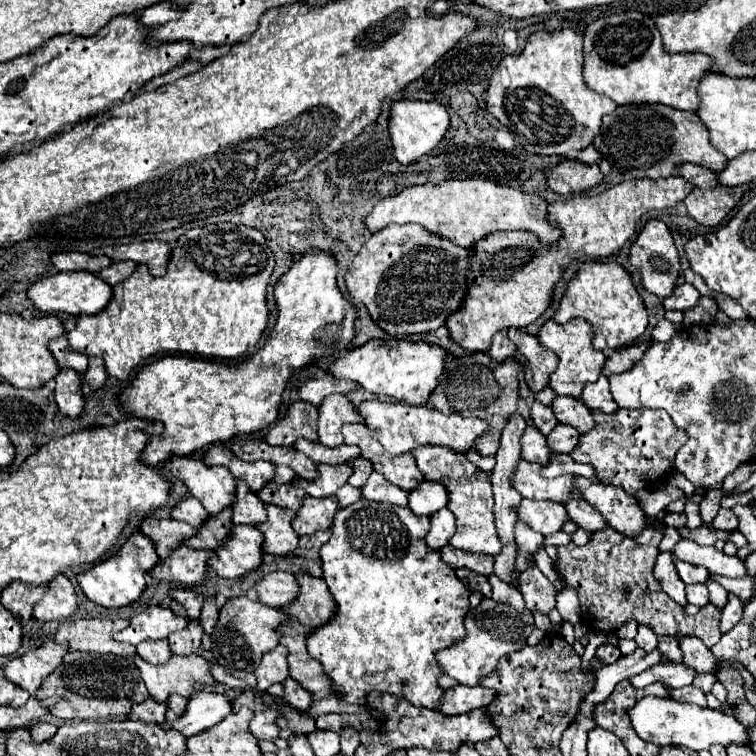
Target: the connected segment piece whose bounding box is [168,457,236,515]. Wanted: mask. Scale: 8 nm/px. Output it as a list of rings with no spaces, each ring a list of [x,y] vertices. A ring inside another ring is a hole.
[[[172,457],[168,465],[172,475],[184,481],[210,515],[218,515],[236,501],[236,479],[228,467],[210,467],[204,461],[190,457]]]

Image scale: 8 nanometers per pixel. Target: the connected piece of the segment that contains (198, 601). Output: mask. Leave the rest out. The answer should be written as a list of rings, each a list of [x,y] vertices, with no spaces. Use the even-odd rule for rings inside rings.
[[[174,589],[170,593],[170,597],[176,599],[178,603],[182,603],[186,607],[186,615],[192,621],[200,619],[200,611],[202,611],[202,605],[204,605],[204,595],[202,593],[190,591],[190,589]]]

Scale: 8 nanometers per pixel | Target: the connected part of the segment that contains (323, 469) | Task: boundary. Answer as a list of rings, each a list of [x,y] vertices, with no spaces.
[[[342,463],[342,465],[320,465],[318,467],[320,475],[312,481],[306,481],[306,479],[296,479],[296,483],[310,495],[310,497],[328,497],[328,495],[334,495],[346,481],[348,477],[352,475],[352,467],[348,463]]]

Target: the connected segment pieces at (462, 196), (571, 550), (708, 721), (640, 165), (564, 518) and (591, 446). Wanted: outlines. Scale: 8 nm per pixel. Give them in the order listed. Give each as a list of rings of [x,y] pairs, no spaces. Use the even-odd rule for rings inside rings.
[[[484,179],[414,185],[394,197],[386,197],[366,217],[366,227],[370,233],[376,233],[390,223],[420,223],[428,231],[444,235],[462,247],[472,247],[496,231],[532,231],[544,245],[556,243],[562,235],[556,225],[548,223],[548,203],[540,195]]]
[[[608,527],[604,531],[594,533],[592,541],[584,547],[576,547],[574,543],[558,547],[556,567],[562,581],[568,587],[576,589],[582,607],[582,623],[586,627],[590,625],[596,631],[614,633],[626,619],[634,619],[652,627],[658,635],[694,635],[700,641],[704,641],[706,647],[712,647],[722,637],[722,609],[712,607],[712,603],[708,603],[696,615],[684,615],[684,607],[680,607],[678,603],[668,599],[668,595],[664,595],[660,583],[656,583],[654,577],[654,563],[656,555],[660,553],[658,545],[662,537],[664,535],[654,527],[644,529],[636,537],[624,537]],[[626,587],[630,589],[630,595],[624,593]]]
[[[646,695],[628,713],[630,713],[632,727],[636,729],[636,733],[644,741],[650,741],[650,743],[660,745],[660,747],[678,745],[678,747],[702,751],[702,749],[710,749],[712,745],[724,745],[724,747],[728,747],[732,743],[750,745],[748,727],[738,723],[738,719],[724,715],[722,711],[714,711],[710,707],[702,709],[702,707],[688,705],[688,703],[682,703],[682,701]]]
[[[624,105],[602,119],[602,133],[594,139],[594,147],[610,161],[620,173],[630,177],[672,177],[682,163],[696,163],[716,173],[728,163],[726,155],[720,155],[708,139],[708,129],[700,123],[700,117],[692,111],[680,111],[664,105]]]
[[[522,499],[518,505],[518,517],[526,521],[534,531],[546,535],[556,535],[568,523],[568,511],[562,503],[554,501],[532,501]]]
[[[618,409],[616,413],[592,411],[592,415],[596,427],[580,437],[580,445],[570,455],[578,463],[594,465],[598,479],[604,485],[618,485],[626,493],[636,495],[636,491],[666,479],[674,471],[674,455],[686,443],[688,435],[672,423],[664,409]]]

